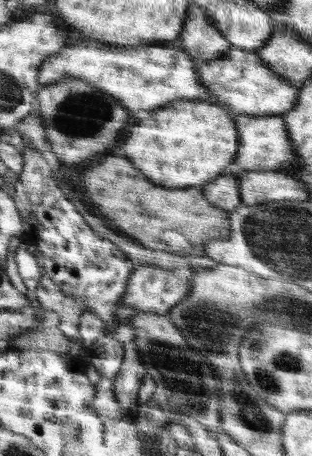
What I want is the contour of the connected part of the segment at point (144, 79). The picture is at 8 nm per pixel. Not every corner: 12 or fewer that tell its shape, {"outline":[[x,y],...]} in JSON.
{"outline":[[174,43],[65,47],[40,86],[84,80],[125,108],[215,100]]}

